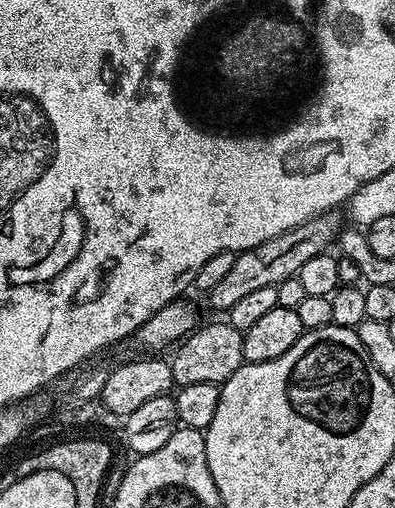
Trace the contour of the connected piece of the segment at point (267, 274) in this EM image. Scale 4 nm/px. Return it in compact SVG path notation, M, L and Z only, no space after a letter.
M336 210L326 211L323 215L316 215L308 219L303 225L292 227L279 237L271 237L271 241L263 241L263 245L255 245L246 251L237 252L235 265L231 265L224 277L222 277L215 289L207 293L207 299L215 310L227 313L231 305L246 295L250 295L254 289L264 287L276 287L285 279L292 279L304 263L311 261L311 257L328 252L334 246L335 240L343 230L341 219Z

